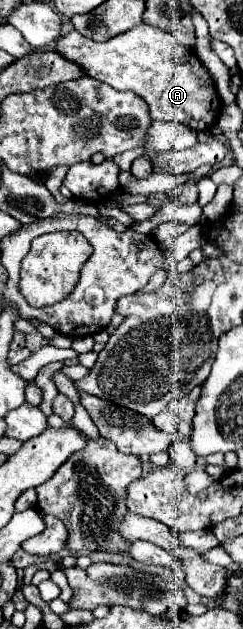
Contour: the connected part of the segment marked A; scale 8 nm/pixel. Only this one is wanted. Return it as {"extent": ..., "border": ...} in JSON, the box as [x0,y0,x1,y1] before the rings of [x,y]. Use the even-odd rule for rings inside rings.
{"extent":[53,23,223,131],"border":[[[139,23],[105,43],[97,43],[71,31],[59,37],[53,49],[67,61],[77,61],[85,75],[105,79],[113,89],[137,93],[149,105],[151,119],[173,121],[199,131],[209,131],[219,121],[223,101],[215,89],[213,77],[197,59],[195,51],[177,45],[171,33],[165,33],[163,29]]]}

